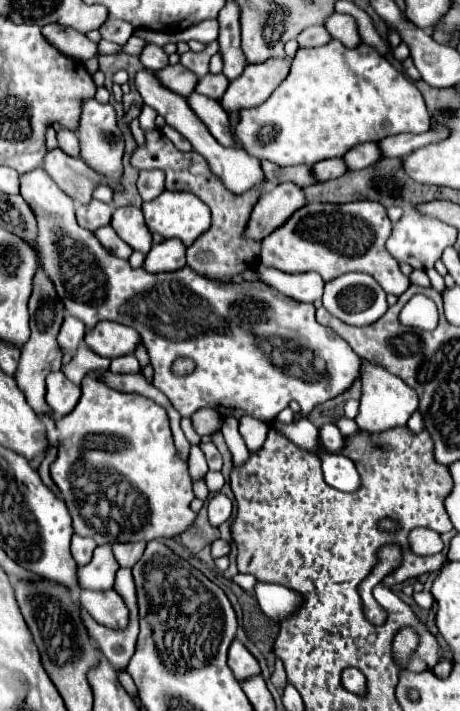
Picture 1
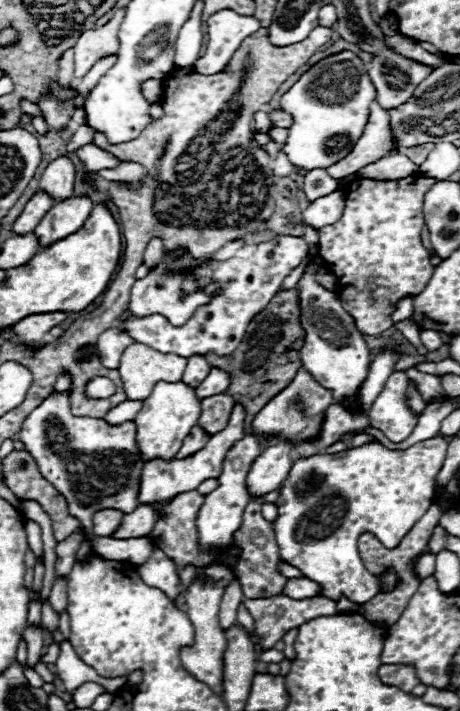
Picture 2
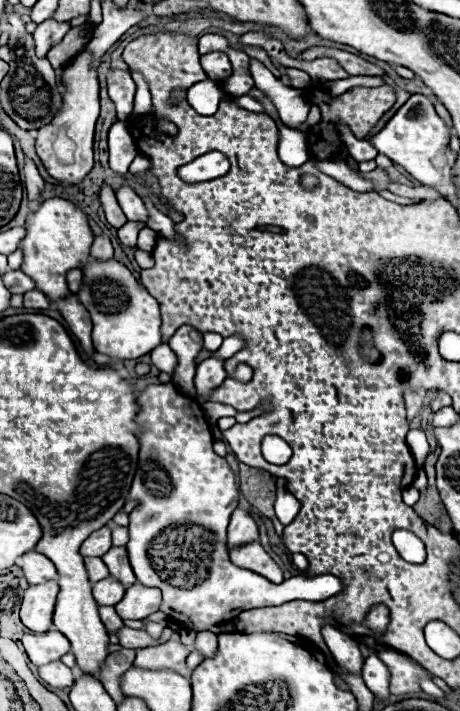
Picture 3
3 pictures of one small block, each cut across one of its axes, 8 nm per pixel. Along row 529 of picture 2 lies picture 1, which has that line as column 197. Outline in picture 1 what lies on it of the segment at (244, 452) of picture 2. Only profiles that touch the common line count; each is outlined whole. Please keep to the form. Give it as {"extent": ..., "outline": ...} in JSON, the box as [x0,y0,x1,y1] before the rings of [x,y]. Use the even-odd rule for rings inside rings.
{"extent":[142,192,210,246],"outline":[[[162,192],[158,198],[142,204],[144,220],[148,230],[160,234],[164,238],[180,238],[184,246],[190,246],[200,234],[208,232],[210,228],[210,210],[208,206],[192,192]]]}

